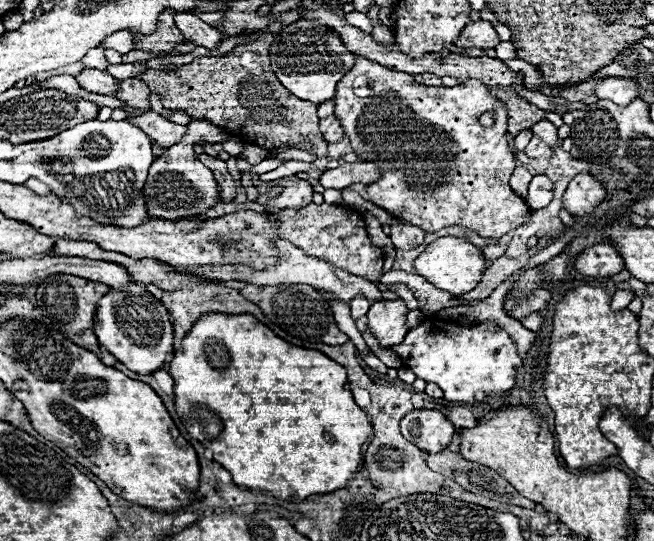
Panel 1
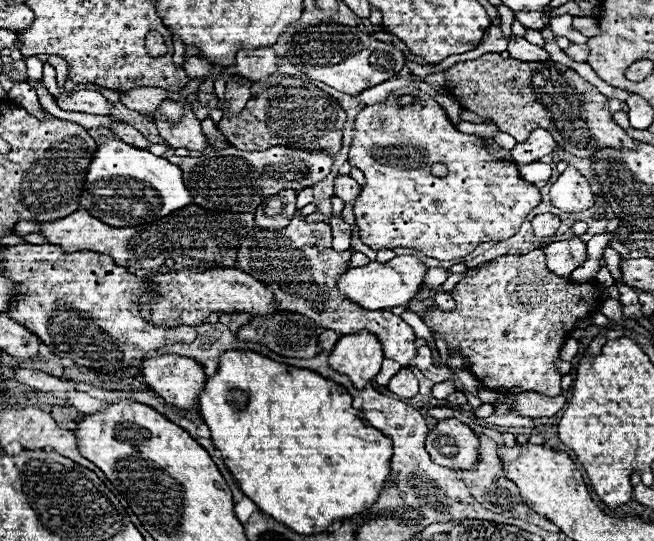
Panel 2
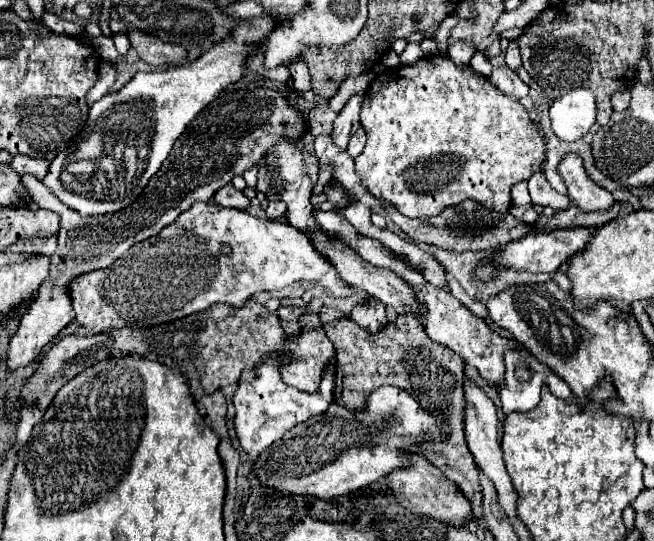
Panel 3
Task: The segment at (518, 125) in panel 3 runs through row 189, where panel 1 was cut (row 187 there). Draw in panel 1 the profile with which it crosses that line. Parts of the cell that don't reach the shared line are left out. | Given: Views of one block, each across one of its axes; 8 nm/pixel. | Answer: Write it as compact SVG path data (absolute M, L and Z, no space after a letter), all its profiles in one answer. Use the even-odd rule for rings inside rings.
M358 58L356 66L340 80L334 102L334 114L340 120L354 152L362 160L374 162L380 168L380 180L368 184L366 200L384 208L390 216L400 222L420 226L426 232L462 226L482 238L500 238L530 222L532 210L508 184L512 170L516 168L516 160L506 138L508 112L482 82L466 80L452 88L424 86L418 84L412 74L396 72L388 66ZM488 110L496 114L496 122L490 128L484 128L478 118Z

